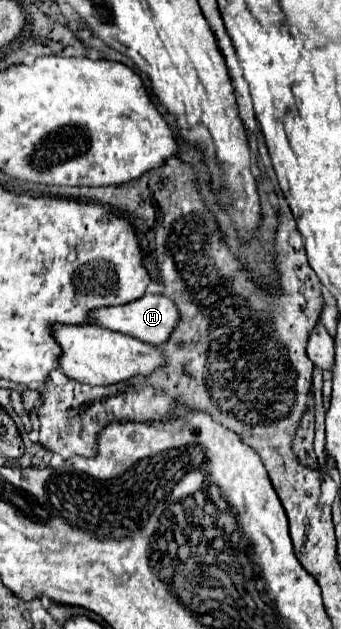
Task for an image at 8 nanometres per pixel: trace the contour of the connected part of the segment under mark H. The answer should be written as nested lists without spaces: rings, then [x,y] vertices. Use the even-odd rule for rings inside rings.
[[[144,294],[142,298],[138,298],[134,302],[128,302],[128,304],[122,304],[122,306],[92,310],[90,312],[90,322],[94,326],[116,330],[120,334],[138,338],[140,342],[158,346],[158,344],[162,344],[162,342],[168,340],[172,328],[176,326],[176,322],[178,322],[178,310],[176,310],[176,306],[174,306],[172,300],[168,300],[168,298],[160,296],[160,294]]]

